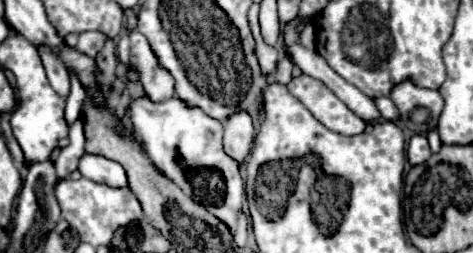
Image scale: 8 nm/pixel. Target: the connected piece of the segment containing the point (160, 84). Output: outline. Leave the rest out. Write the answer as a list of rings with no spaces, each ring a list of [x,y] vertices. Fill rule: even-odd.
[[[132,31],[130,41],[130,69],[138,73],[146,95],[152,101],[170,99],[174,95],[174,77],[158,63],[148,39],[140,31]]]

